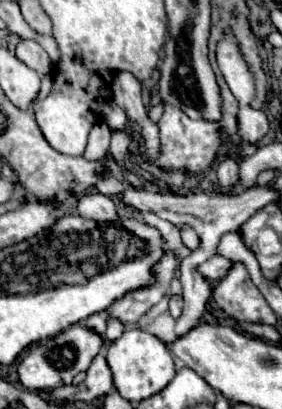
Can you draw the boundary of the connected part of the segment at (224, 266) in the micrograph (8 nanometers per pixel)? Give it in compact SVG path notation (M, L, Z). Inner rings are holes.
M214 255L204 265L200 265L200 273L206 279L222 279L224 273L228 273L230 267L232 267L232 261L230 259L226 259L222 255Z

